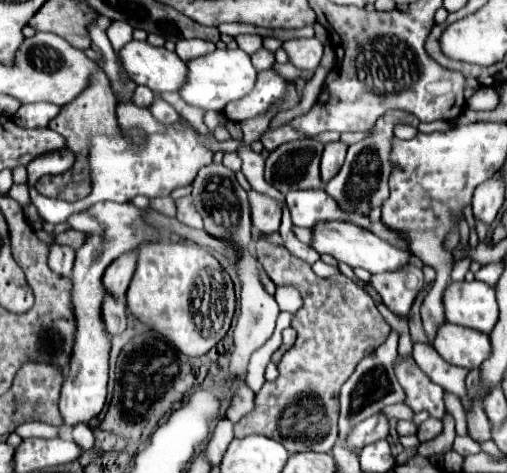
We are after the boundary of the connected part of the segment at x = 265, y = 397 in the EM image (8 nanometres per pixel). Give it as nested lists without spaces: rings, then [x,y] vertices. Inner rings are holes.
[[[264,240],[256,242],[256,256],[266,274],[272,278],[276,286],[292,284],[300,290],[304,298],[304,306],[296,312],[296,318],[292,320],[292,328],[298,332],[298,338],[294,346],[282,356],[278,370],[280,376],[274,382],[266,382],[262,390],[256,394],[256,408],[240,420],[240,424],[234,426],[234,436],[244,438],[254,432],[262,432],[262,436],[268,436],[272,440],[278,440],[286,446],[288,452],[330,452],[334,448],[336,436],[336,422],[338,422],[338,394],[340,386],[350,378],[350,374],[356,370],[358,362],[368,356],[376,346],[380,346],[390,326],[380,316],[380,312],[374,306],[374,300],[366,290],[356,286],[346,276],[338,274],[332,278],[318,278],[312,272],[310,264],[304,264],[304,260],[292,256],[284,246],[274,246]],[[302,398],[318,398],[326,418],[330,420],[330,436],[306,436],[310,432],[286,432],[282,428],[282,418],[288,406],[296,404]]]

